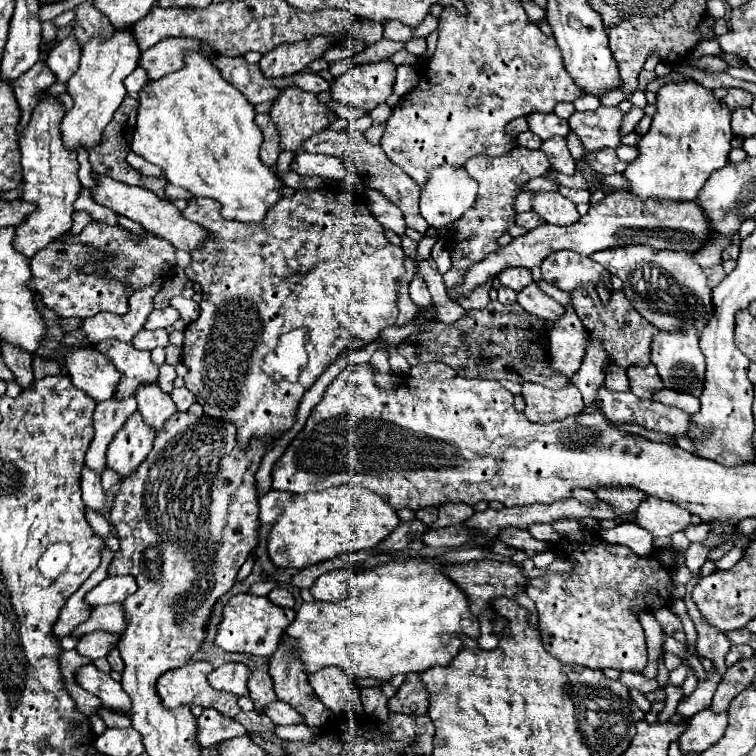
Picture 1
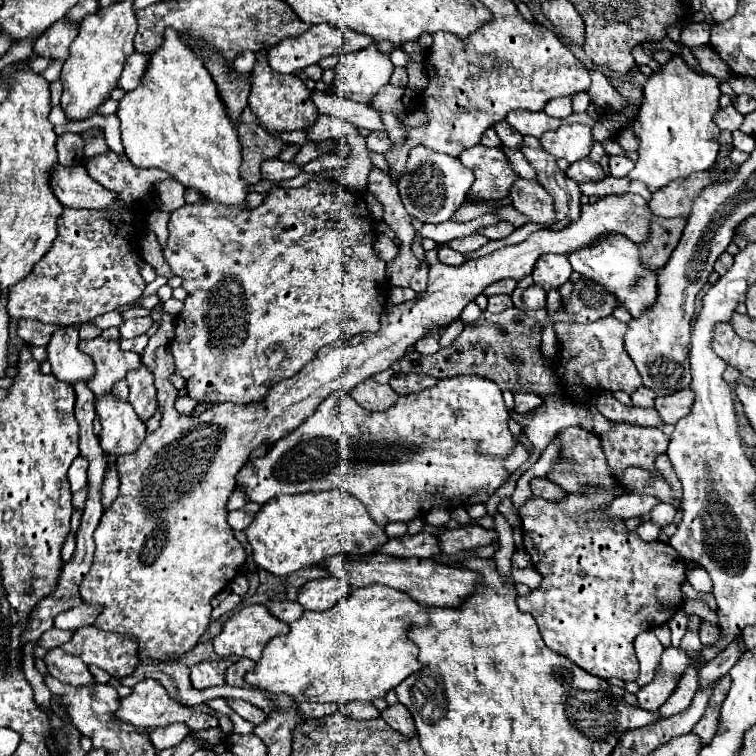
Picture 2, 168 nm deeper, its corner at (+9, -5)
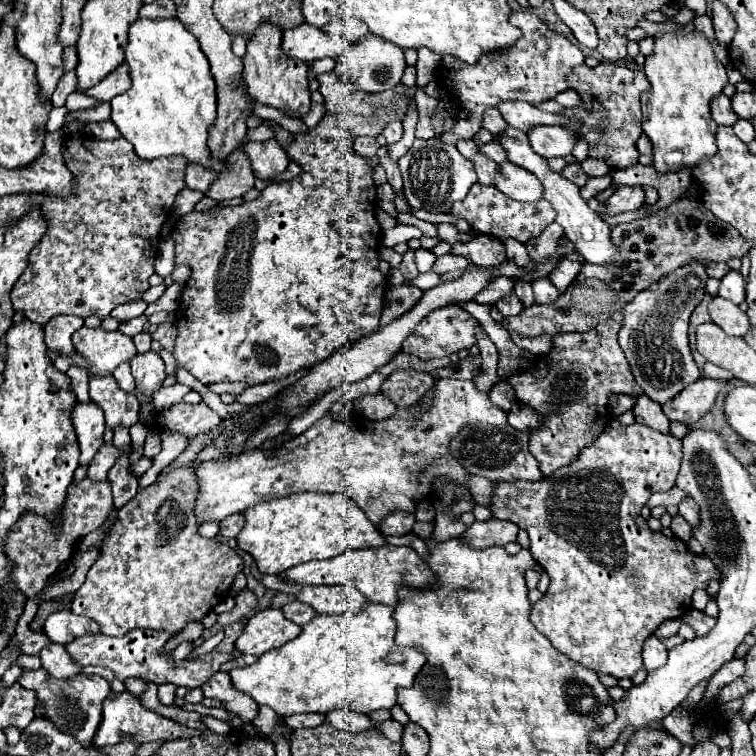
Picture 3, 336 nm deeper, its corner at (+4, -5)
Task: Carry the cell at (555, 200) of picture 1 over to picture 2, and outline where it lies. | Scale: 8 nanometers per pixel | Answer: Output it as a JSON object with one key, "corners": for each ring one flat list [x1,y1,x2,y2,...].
{"corners":[[517,178,509,190,509,198,513,206,523,212,531,222,549,226,555,222,553,200,539,182]]}

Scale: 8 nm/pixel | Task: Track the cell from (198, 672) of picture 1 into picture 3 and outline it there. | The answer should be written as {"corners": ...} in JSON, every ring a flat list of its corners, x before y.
{"corners":[[122,692,122,694,108,694,108,698,104,700,104,710,102,710,102,724,94,736,94,744,98,748,102,746,110,746,116,744,120,734,132,734,136,742,144,744,144,742,156,742,156,740,176,740,176,738,192,738,192,736,200,736,200,730,194,728,184,728,184,724,176,724,170,718,164,718,156,712,148,712,148,708,144,708,140,704,140,698,130,694,130,692]]}

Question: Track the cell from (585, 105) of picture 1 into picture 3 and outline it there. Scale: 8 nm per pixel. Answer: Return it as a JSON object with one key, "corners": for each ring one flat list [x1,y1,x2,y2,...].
{"corners":[[564,90,554,100,560,102,564,108,576,108,576,104,580,104,580,94,576,94,576,90]]}

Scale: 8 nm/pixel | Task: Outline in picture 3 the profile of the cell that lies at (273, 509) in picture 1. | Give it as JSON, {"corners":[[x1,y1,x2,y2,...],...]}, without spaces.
{"corners":[[232,514,220,522,220,534,224,538,236,538,244,528,244,514]]}

